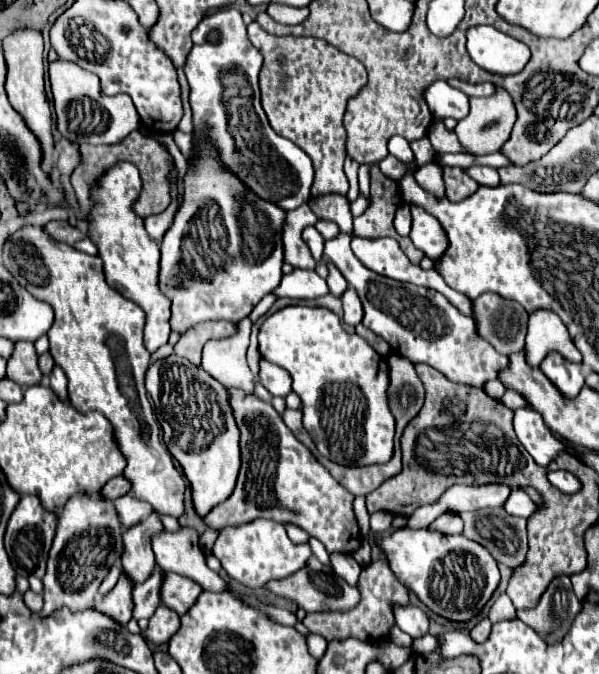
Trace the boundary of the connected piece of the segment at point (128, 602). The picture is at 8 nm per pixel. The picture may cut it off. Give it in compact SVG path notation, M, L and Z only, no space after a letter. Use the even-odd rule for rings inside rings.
M121 574L119 582L113 586L111 592L107 592L101 600L95 602L95 610L101 610L101 614L109 614L109 618L117 618L123 626L131 620L133 600L131 600L131 588L133 584L125 574Z

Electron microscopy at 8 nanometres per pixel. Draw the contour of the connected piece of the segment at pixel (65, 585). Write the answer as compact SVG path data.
M99 494L73 496L57 518L57 534L49 550L47 572L43 576L45 606L41 610L41 618L61 610L61 606L69 606L69 610L85 610L93 602L109 568L117 562L117 556L121 558L121 552L121 524L113 502L101 500Z

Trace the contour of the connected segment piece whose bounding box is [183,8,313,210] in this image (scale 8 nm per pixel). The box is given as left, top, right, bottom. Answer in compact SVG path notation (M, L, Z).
M223 8L223 10L217 10L217 12L213 12L213 14L209 14L209 16L205 16L203 20L201 20L201 24L193 30L193 48L191 48L191 54L189 54L189 58L187 58L187 64L185 64L185 76L187 76L187 82L189 82L189 88L191 88L191 92L189 92L189 104L191 104L191 110L193 110L193 134L195 134L195 152L201 148L201 144L203 142L209 142L215 150L217 150L217 158L219 158L219 162L221 162L221 166L225 168L225 170L229 170L231 174L235 174L243 184L245 184L245 188L249 190L249 192L253 192L253 194L257 194L259 198L263 198L263 200L267 200L267 202L273 202L275 206L279 206L281 210L293 210L293 208L297 208L297 206L301 206L301 204L305 204L309 198L311 198L311 194L309 194L309 188L311 188L311 182L313 182L313 166L311 166L311 160L309 160L309 156L299 148L299 146L295 146L291 140L285 140L283 136L279 136L279 134L275 134L273 130L271 130L271 126L269 126L269 122L267 122L267 116L265 116L265 112L263 112L263 108L261 108L261 102L259 102L259 86L257 86L257 76L259 76L259 70L261 70L261 66L263 66L263 58L261 58L261 52L247 40L247 32L245 32L245 24L243 24L243 18L241 18L241 12L239 10L235 10L235 8Z

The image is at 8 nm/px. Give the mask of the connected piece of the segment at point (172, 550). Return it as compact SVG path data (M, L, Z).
M181 526L177 532L163 530L151 538L157 564L165 572L175 572L191 578L203 590L231 590L231 586L205 564L205 554L199 548L199 534L193 528Z

